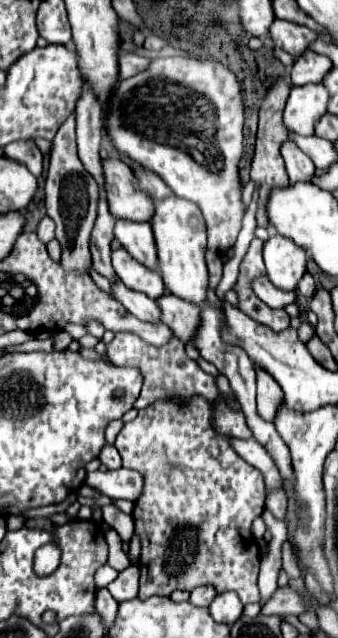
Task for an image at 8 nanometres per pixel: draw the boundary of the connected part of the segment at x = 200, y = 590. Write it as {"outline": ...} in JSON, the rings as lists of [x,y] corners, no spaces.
{"outline":[[[206,585],[206,587],[196,587],[196,589],[190,593],[190,603],[194,603],[196,607],[208,607],[214,597],[216,597],[214,587],[210,587],[210,585]]]}

